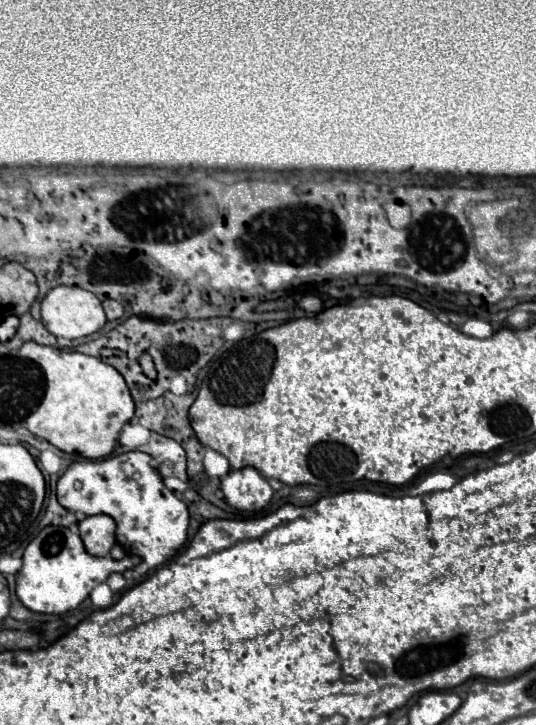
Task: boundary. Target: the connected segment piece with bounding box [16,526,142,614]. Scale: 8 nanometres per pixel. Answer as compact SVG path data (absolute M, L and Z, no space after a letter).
M64 526L42 528L26 546L22 560L24 564L16 574L16 594L26 608L42 614L64 614L74 610L92 592L92 588L104 582L112 572L124 572L142 561L138 556L124 556L122 560L114 560L112 556L92 556L86 552L80 534Z

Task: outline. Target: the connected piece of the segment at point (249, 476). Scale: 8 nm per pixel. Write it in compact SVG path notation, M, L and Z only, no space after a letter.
M254 468L230 470L222 478L220 488L224 492L226 502L236 510L258 512L272 498L272 488L270 488L268 480Z

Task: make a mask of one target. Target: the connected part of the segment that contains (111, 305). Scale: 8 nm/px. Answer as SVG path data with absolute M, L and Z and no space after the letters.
M104 300L104 302L102 302L102 306L104 306L104 312L106 312L108 320L118 320L118 318L124 314L122 304L120 304L120 302L116 302L116 300Z

